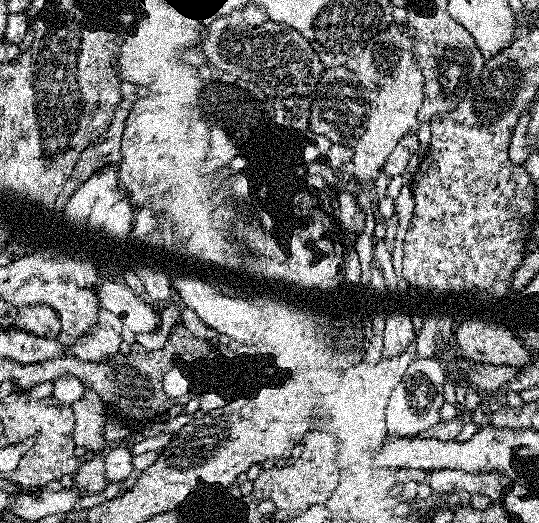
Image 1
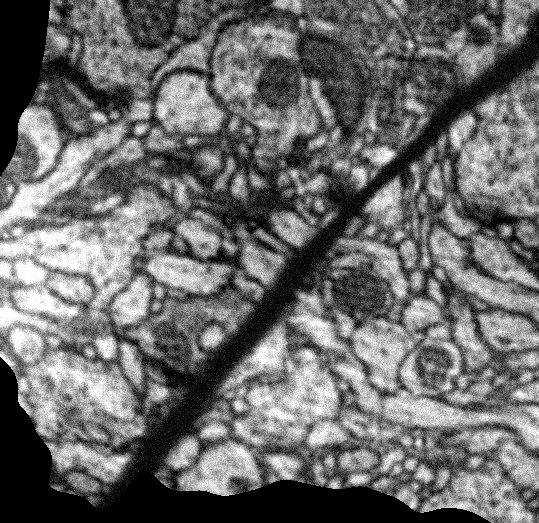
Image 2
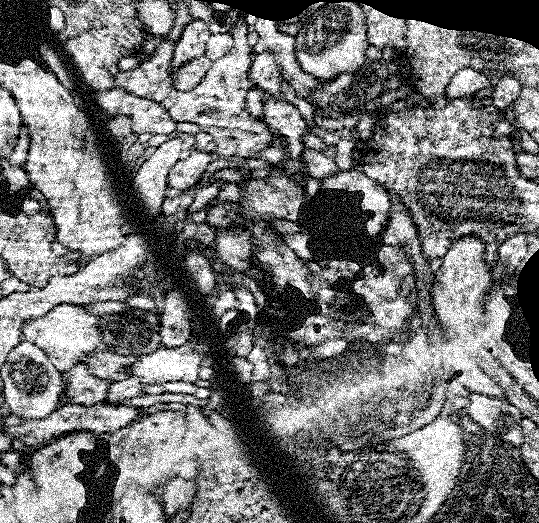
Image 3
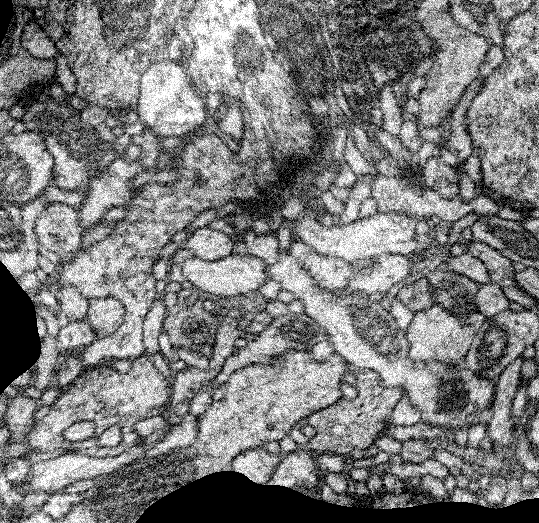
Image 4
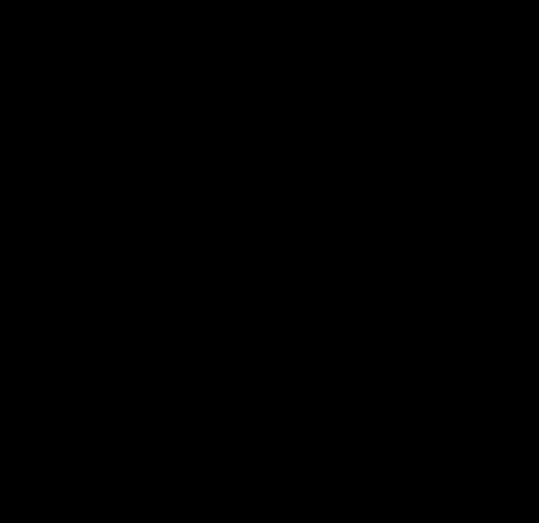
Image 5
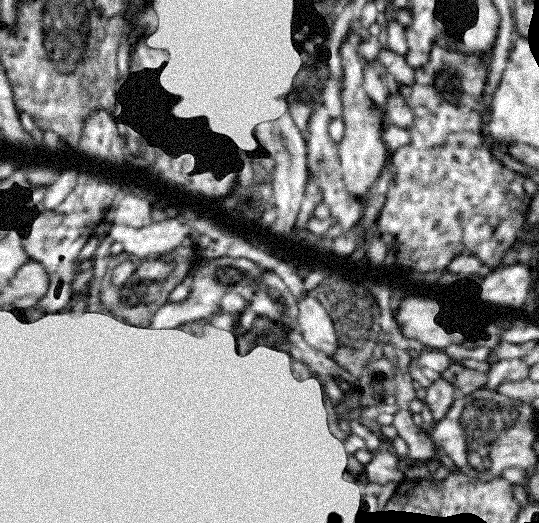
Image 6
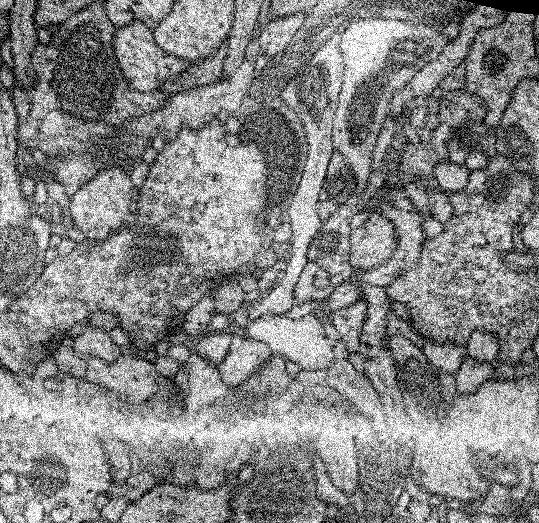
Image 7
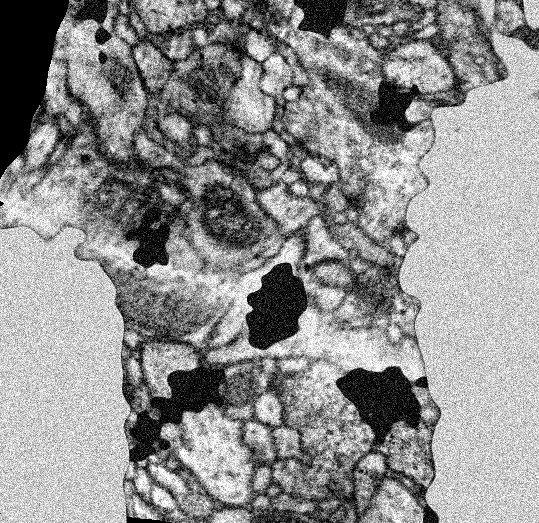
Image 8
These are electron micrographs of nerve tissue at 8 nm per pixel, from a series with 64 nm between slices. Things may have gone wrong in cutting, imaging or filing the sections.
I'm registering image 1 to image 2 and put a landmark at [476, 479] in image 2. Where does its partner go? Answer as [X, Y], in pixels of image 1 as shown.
[479, 521]

